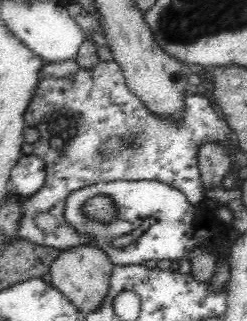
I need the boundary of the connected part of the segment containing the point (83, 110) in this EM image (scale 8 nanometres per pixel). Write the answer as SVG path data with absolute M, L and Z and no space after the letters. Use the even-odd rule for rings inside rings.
M101 62L95 70L80 69L74 76L61 80L54 77L40 79L25 110L24 126L37 126L41 122L41 126L37 126L39 133L48 135L47 116L59 110L79 112L81 118L77 122L77 136L65 144L63 152L53 150L45 140L32 144L32 154L45 162L46 179L45 184L21 206L22 218L18 222L16 240L27 240L61 251L89 242L87 235L79 235L65 223L63 210L66 198L73 190L95 182L159 181L178 188L190 204L199 205L205 197L197 150L207 140L222 142L231 150L231 127L215 114L207 98L187 96L180 122L173 123L172 118L151 114L133 95L117 62ZM45 213L51 214L58 222L51 232L45 226L38 226L35 221L38 214Z

